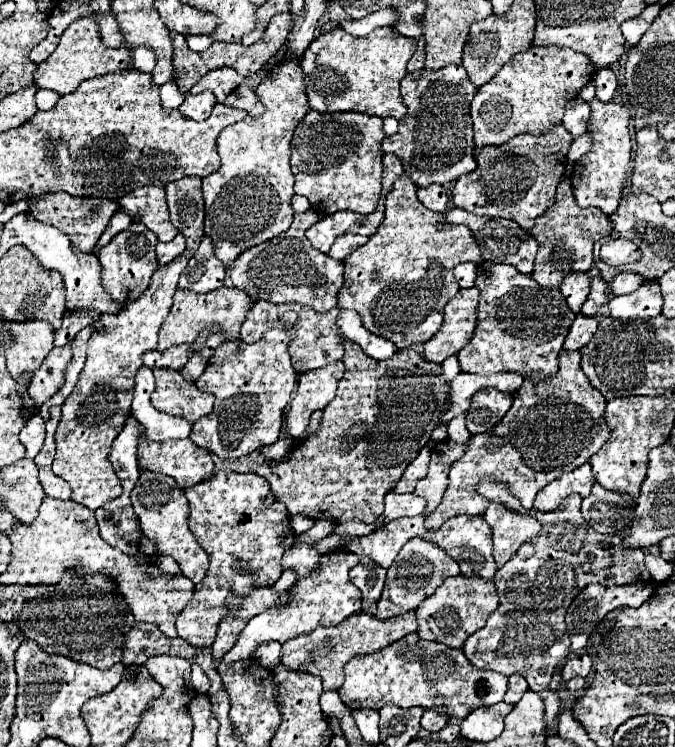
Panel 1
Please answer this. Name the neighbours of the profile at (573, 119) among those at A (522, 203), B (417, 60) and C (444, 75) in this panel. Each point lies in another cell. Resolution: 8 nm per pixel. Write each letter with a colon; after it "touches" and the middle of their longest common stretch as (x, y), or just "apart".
A: touches (567, 130)
B: apart
C: apart

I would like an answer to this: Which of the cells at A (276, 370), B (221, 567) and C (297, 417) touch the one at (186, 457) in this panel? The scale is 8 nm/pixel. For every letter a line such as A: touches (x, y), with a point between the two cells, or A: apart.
A: touches (199, 445)
B: touches (199, 482)
C: apart

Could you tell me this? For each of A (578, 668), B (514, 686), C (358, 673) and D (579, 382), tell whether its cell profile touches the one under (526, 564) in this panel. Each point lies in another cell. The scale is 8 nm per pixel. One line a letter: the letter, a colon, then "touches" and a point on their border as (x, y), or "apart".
A: touches (564, 661)
B: touches (522, 676)
C: touches (480, 667)
D: touches (501, 483)

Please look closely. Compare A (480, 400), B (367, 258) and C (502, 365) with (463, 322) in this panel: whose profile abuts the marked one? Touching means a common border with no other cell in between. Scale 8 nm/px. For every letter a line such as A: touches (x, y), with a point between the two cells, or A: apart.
A: apart
B: touches (443, 316)
C: touches (475, 322)

